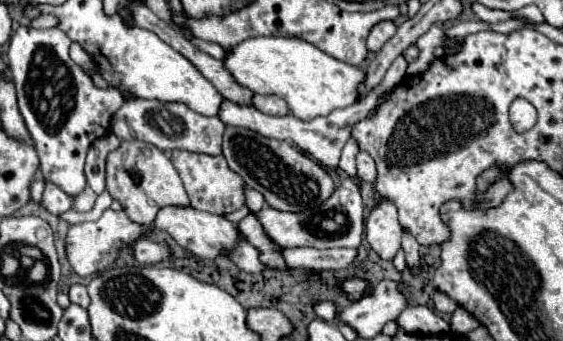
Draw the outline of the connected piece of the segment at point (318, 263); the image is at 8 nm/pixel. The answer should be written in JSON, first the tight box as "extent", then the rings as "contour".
{"extent":[284,249,358,271],"contour":[[[284,249],[284,259],[290,269],[318,269],[318,271],[338,271],[346,269],[354,263],[358,251],[356,249]]]}

